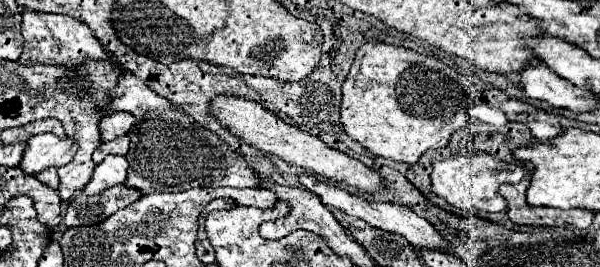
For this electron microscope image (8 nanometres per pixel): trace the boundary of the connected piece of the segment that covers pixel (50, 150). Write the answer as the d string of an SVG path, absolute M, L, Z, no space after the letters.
M54 133L36 135L28 139L20 169L28 175L34 175L48 167L62 167L76 155L76 151L78 145L72 137L56 137Z

